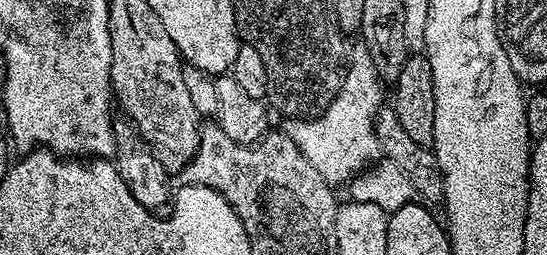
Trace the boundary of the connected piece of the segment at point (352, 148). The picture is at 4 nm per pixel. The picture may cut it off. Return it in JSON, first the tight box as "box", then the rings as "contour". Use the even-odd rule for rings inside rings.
{"box":[284,44,383,183],"contour":[[[363,44],[354,45],[351,61],[341,79],[341,88],[331,104],[321,111],[318,118],[299,118],[284,123],[284,133],[295,140],[299,152],[307,156],[311,168],[315,168],[315,172],[319,172],[325,182],[348,183],[382,157],[381,141],[377,139],[373,127],[373,119],[383,106],[381,89],[383,83],[377,77],[375,64],[371,64],[371,52],[367,52]]]}

